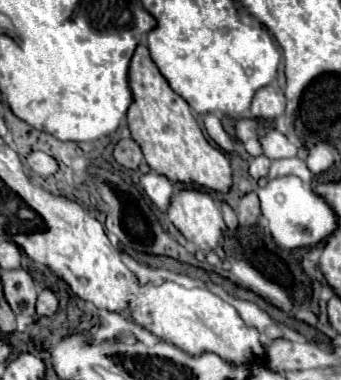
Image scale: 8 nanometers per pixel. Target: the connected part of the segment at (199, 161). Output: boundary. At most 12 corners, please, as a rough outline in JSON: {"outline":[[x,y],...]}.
{"outline":[[140,43],[128,127],[170,181],[226,193],[228,157]]}

